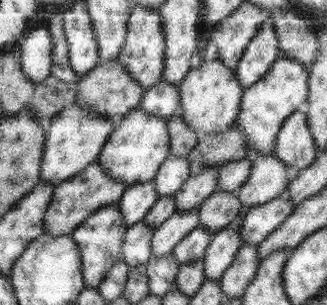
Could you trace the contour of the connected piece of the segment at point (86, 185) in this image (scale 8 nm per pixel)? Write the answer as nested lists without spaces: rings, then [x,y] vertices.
[[[94,161],[87,169],[73,177],[62,181],[59,186],[55,186],[53,195],[43,216],[43,230],[51,238],[61,235],[72,235],[76,227],[85,221],[92,213],[106,205],[118,203],[127,185],[113,179]]]

